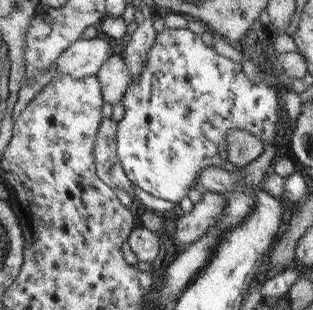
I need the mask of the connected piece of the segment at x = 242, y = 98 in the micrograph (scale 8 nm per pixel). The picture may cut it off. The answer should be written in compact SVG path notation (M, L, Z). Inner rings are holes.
M164 29L164 31L160 31L160 33L156 34L156 37L154 37L154 42L150 47L147 49L147 54L145 57L144 65L141 65L141 70L139 71L139 74L127 85L126 91L124 91L124 95L122 95L122 101L121 105L123 106L123 114L122 117L116 122L116 155L119 159L119 162L121 163L121 166L123 167L125 176L127 177L128 183L132 183L140 187L142 190L146 191L146 193L150 193L150 195L154 195L154 197L158 197L158 199L166 199L166 201L170 201L170 203L177 203L177 201L180 201L180 199L184 199L186 197L186 191L188 189L192 189L192 187L195 187L195 183L197 183L197 175L199 175L199 171L203 169L203 167L209 167L209 165L213 165L214 167L220 168L221 165L227 161L228 153L226 152L226 134L229 131L232 131L233 129L244 129L244 131L248 131L248 133L251 133L254 135L254 137L257 137L260 139L261 143L264 144L270 144L273 140L274 135L276 135L276 129L278 129L278 123L280 123L280 107L278 107L278 93L276 93L276 87L273 86L273 83L276 83L276 75L274 75L274 71L270 70L270 67L272 67L272 63L268 63L268 59L270 59L270 54L273 55L273 50L270 47L271 42L271 35L267 32L262 30L261 35L259 37L259 42L256 45L256 51L260 51L261 55L258 57L257 66L260 71L260 79L258 82L252 82L248 77L244 76L241 71L241 65L237 62L234 62L233 60L230 60L229 58L226 58L224 56L220 56L217 54L212 46L204 45L201 41L201 37L198 37L198 35L192 34L192 31L188 31L188 29Z

